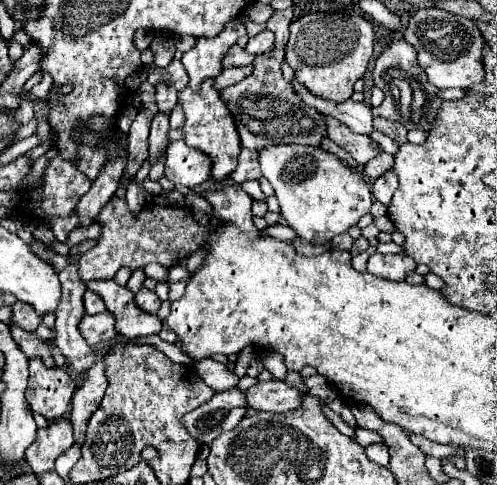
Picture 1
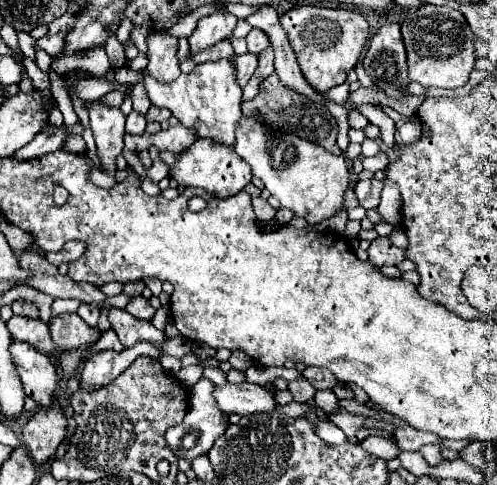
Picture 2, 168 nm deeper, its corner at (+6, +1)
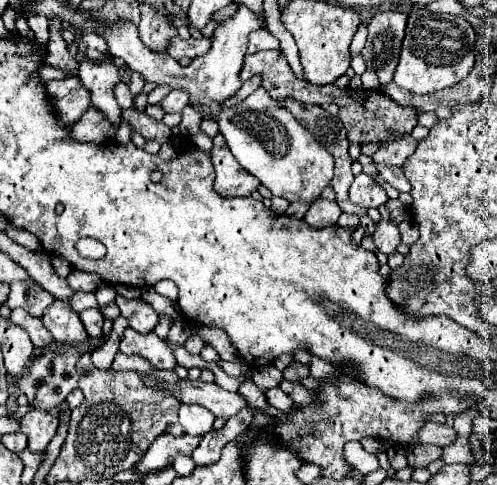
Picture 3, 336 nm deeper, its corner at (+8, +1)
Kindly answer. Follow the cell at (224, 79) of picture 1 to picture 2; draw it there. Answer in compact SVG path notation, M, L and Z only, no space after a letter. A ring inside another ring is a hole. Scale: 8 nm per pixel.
M244 53L232 59L232 65L236 69L236 81L240 87L244 87L252 77L252 73L256 71L256 63L258 63L258 55L254 53Z

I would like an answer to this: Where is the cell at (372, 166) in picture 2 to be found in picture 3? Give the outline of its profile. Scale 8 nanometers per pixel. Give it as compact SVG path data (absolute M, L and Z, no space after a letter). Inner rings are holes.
M378 165L378 173L380 173L380 177L382 177L388 185L392 185L394 189L398 189L400 193L408 193L408 191L410 191L410 183L406 181L402 169L398 169L398 167L388 167L388 165Z

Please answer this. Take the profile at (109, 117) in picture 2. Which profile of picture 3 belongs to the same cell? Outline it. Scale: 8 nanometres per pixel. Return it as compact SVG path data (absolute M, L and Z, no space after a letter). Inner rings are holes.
M104 53L102 61L80 61L78 77L92 93L92 107L106 113L108 121L120 125L122 111L114 97L114 85L120 81L120 71L112 63L112 57Z

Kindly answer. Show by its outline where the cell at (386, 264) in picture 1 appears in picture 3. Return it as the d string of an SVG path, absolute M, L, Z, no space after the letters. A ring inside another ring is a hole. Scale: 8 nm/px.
M382 219L378 225L376 225L376 231L374 231L374 245L376 249L380 249L382 253L390 255L396 251L398 243L400 243L400 231L398 231L398 223L394 219Z

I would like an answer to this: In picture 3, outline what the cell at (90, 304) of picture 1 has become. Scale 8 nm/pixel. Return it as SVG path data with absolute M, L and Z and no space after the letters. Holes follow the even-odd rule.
M86 309L80 313L80 319L86 327L86 333L88 337L96 339L96 337L102 337L102 323L104 323L104 317L100 313L100 309Z

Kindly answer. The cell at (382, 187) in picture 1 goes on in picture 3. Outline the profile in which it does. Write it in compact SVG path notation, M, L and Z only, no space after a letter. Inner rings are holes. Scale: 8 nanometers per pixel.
M360 173L354 177L354 183L350 187L350 201L368 209L368 207L384 205L388 201L388 195L378 181L374 181L366 173Z

